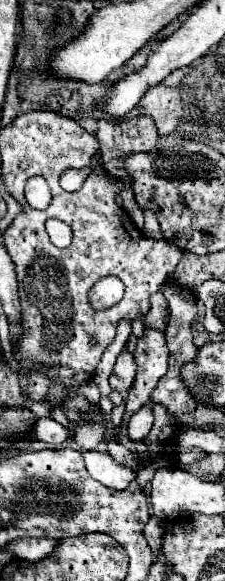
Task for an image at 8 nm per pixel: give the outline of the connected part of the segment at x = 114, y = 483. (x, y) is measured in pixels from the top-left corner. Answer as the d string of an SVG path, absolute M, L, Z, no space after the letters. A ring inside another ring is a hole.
M85 451L83 453L85 467L93 479L103 483L109 489L123 491L135 479L135 471L129 465L117 463L111 455L99 451Z

